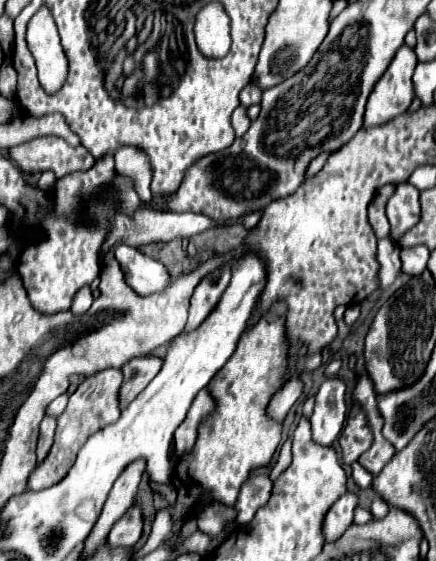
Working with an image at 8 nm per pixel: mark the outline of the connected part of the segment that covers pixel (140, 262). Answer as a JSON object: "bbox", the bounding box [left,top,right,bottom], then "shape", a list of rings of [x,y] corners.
{"bbox":[115,244,171,296],"shape":[[[121,244],[115,250],[115,258],[121,264],[125,282],[141,296],[163,292],[171,284],[171,274],[167,266],[155,258],[143,256],[133,246]]]}

